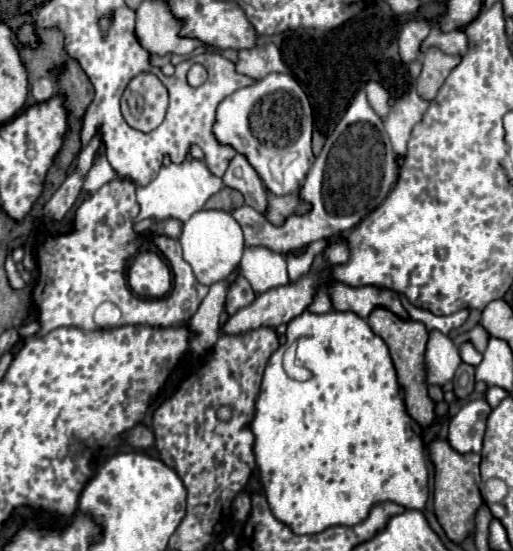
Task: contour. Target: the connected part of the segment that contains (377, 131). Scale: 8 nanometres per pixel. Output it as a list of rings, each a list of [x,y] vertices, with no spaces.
[[[360,90],[356,100],[352,100],[336,124],[334,132],[326,138],[326,144],[316,156],[306,176],[306,184],[300,190],[300,198],[312,204],[312,212],[304,216],[290,216],[280,228],[262,228],[262,214],[248,206],[236,208],[232,216],[240,224],[248,246],[266,246],[280,254],[298,250],[314,240],[338,236],[346,230],[352,230],[364,216],[368,216],[384,202],[398,180],[394,158],[396,154],[382,126],[382,120],[368,104],[366,92]]]

